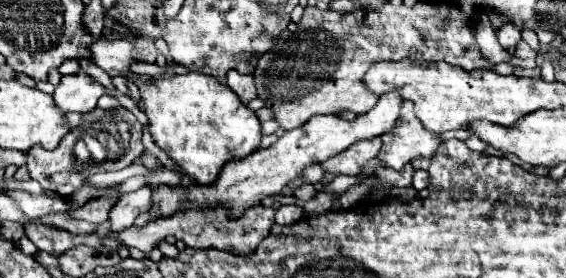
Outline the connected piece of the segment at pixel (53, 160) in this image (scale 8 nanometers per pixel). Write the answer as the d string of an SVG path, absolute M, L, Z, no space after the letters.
M68 133L60 147L52 151L44 151L42 147L34 147L26 153L26 167L30 177L36 179L48 191L56 191L56 195L72 197L84 183L86 173L74 167L74 145L82 133Z

